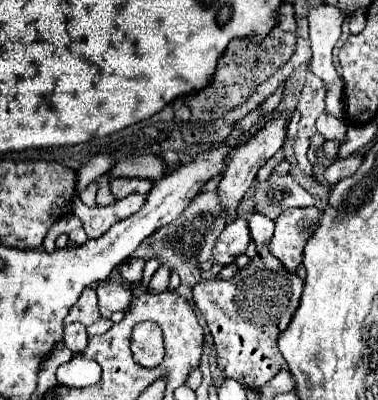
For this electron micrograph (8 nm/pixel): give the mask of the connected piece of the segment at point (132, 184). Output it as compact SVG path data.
M111 177L109 187L111 187L111 193L113 193L115 199L123 199L123 197L127 197L131 193L141 193L141 195L149 193L151 187L153 187L153 183L149 179L139 179L139 177L137 179Z

